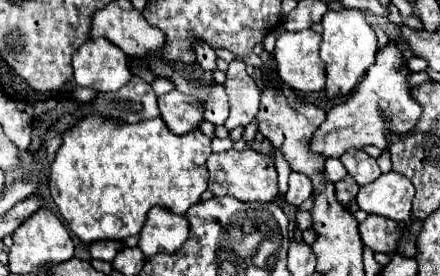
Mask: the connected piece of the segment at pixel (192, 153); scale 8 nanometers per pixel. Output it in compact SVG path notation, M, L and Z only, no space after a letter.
M87 116L65 134L63 146L57 150L49 176L51 198L59 206L69 230L81 242L91 244L97 240L123 240L139 234L143 228L143 218L153 206L161 206L183 216L193 204L197 204L209 182L209 172L205 166L209 154L211 140L201 130L177 136L169 132L161 118L151 118L137 124L117 124L105 120L103 116Z

